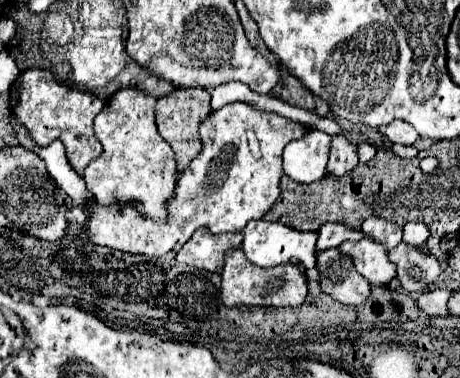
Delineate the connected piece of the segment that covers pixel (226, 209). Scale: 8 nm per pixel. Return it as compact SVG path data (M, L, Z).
M235 102L211 112L199 130L203 152L179 176L179 188L175 190L175 200L171 200L171 220L165 226L151 224L151 220L131 212L131 208L97 208L93 204L85 224L91 242L157 258L181 248L199 226L209 228L213 234L241 232L249 220L261 218L277 202L281 154L291 140L305 134L303 124Z

